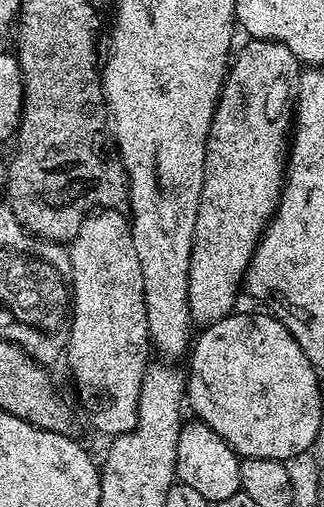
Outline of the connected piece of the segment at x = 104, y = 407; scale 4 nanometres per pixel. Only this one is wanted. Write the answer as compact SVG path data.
M114 208L93 211L68 248L72 267L72 329L66 361L93 426L107 438L124 436L136 428L138 394L150 363L142 262L138 262L138 253L134 251L129 217L122 213Z

